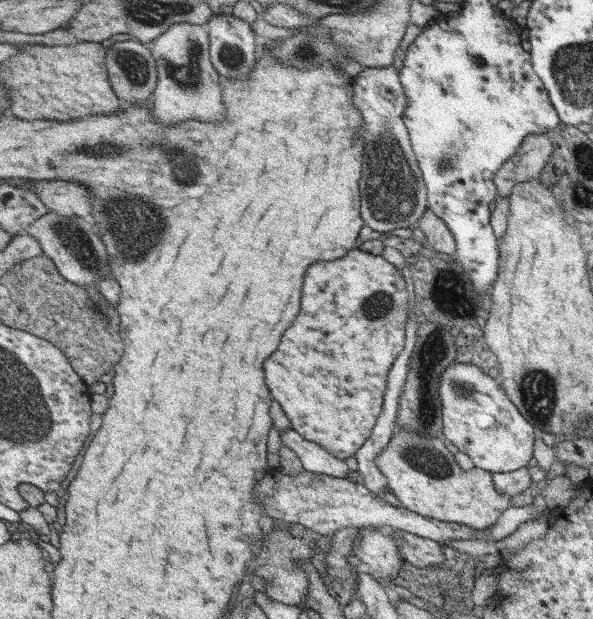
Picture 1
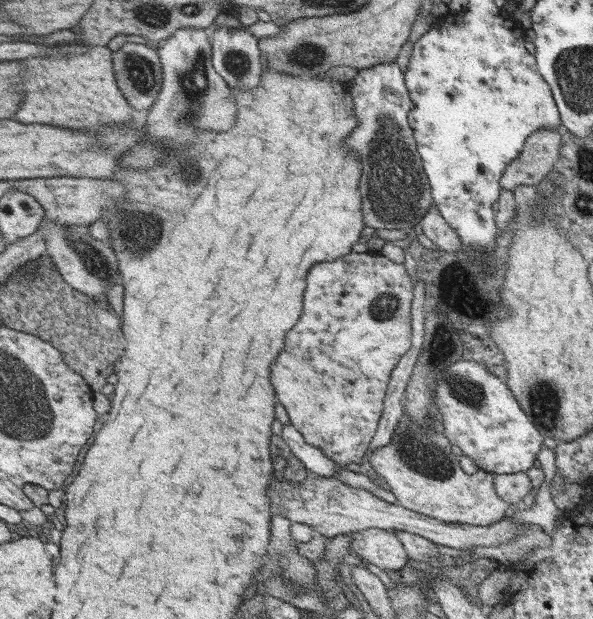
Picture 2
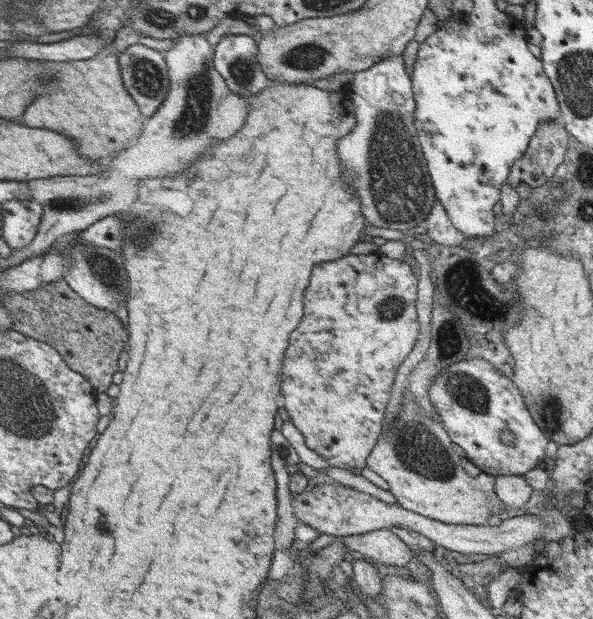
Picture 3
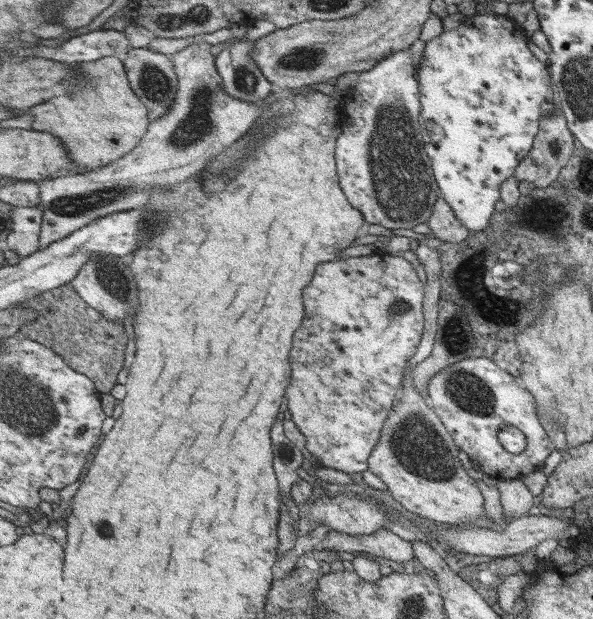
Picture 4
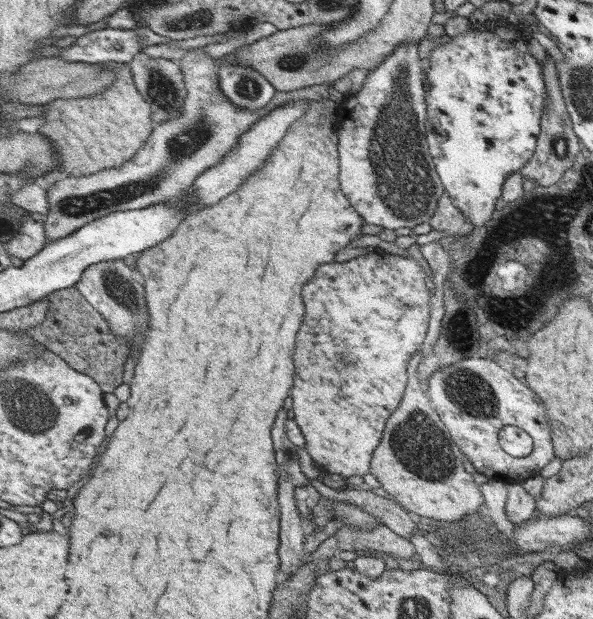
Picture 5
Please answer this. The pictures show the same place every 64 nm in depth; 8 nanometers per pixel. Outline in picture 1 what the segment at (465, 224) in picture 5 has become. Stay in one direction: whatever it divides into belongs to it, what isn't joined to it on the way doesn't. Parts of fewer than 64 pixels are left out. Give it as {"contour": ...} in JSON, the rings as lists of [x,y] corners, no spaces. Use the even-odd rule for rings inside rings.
{"contour":[[[427,210],[419,220],[416,220],[415,226],[420,230],[425,242],[429,243],[433,252],[443,252],[443,254],[453,254],[455,241],[450,230],[445,223],[433,212]]]}

